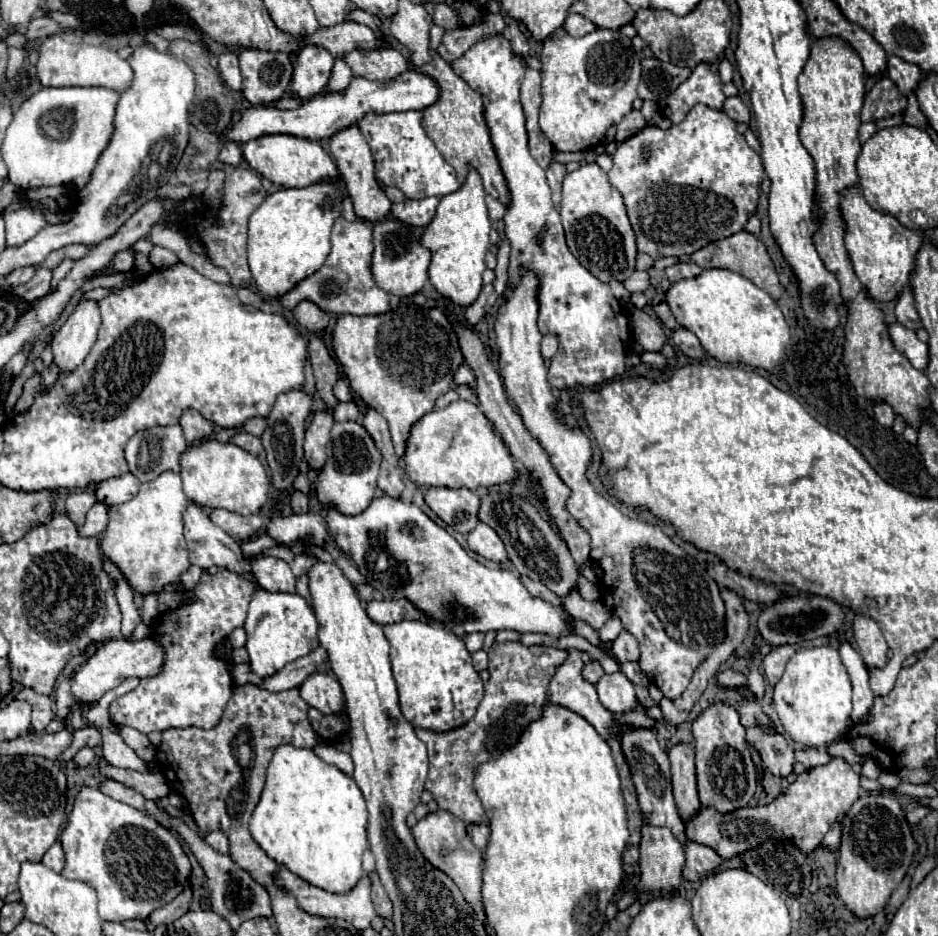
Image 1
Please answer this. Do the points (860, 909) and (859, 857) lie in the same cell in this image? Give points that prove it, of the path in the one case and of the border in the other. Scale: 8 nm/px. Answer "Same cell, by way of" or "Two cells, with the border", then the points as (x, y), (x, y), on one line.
Same cell, by way of (863, 883)

